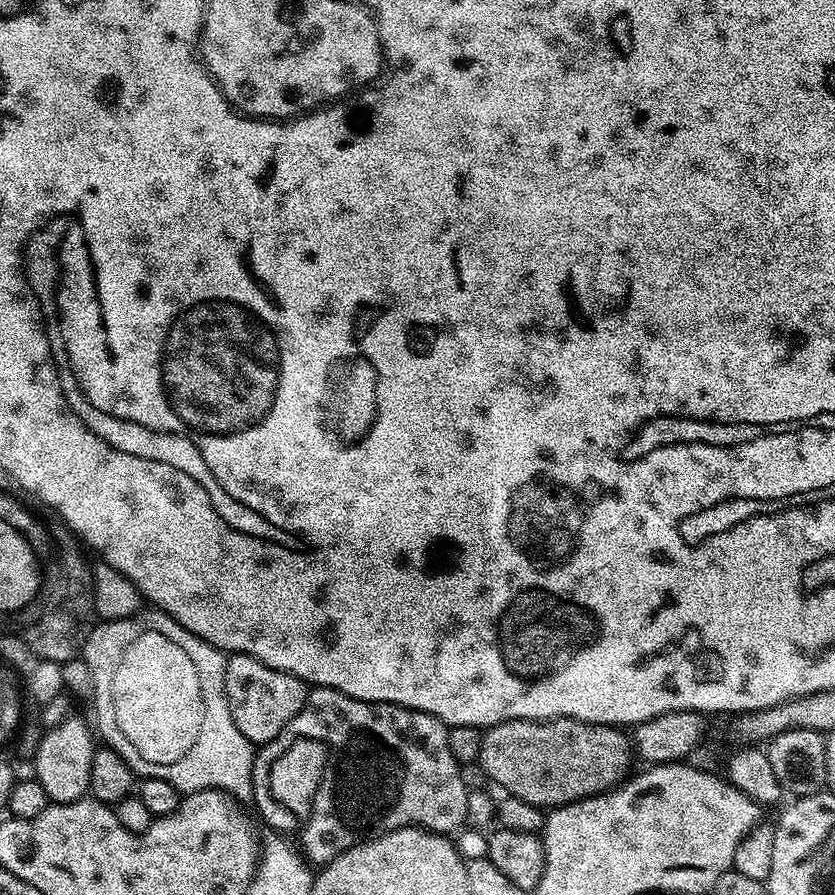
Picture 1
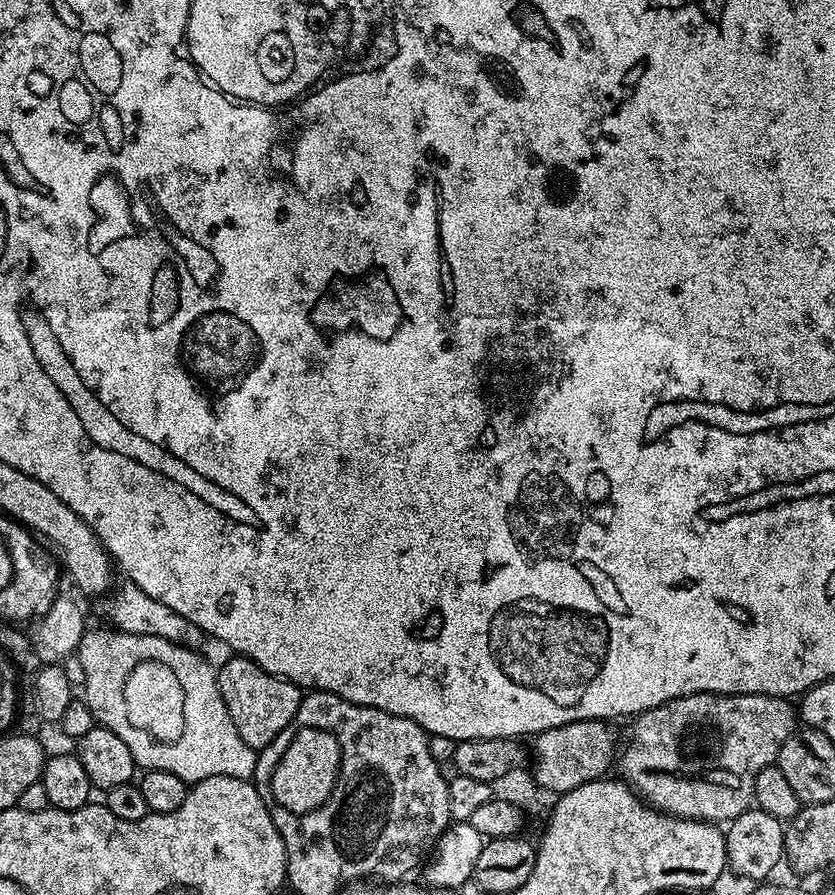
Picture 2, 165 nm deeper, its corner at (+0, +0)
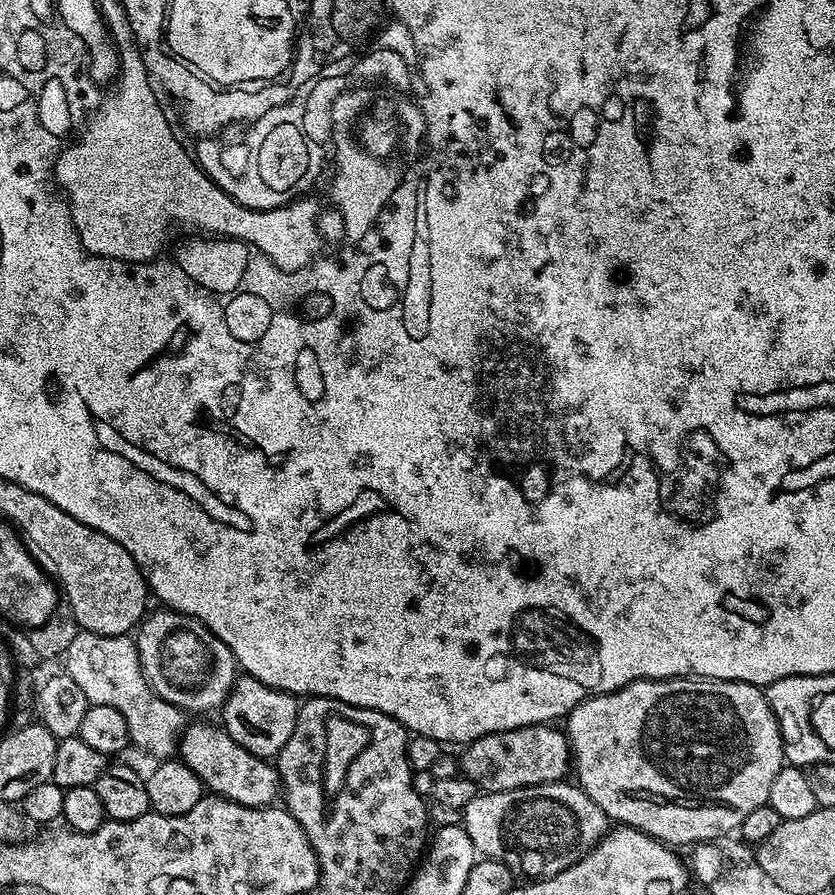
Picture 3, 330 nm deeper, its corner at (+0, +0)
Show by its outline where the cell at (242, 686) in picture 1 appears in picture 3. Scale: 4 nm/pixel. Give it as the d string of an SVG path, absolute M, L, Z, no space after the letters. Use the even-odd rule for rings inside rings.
M240 674L237 675L228 697L224 700L223 712L224 721L222 721L222 727L225 732L230 734L230 738L234 738L234 742L238 742L238 746L250 750L250 754L255 756L275 758L279 756L282 746L286 746L286 742L290 742L290 734L294 734L294 726L300 713L300 704L297 697L293 696L292 693L266 686L262 682L258 682L258 678L253 676Z

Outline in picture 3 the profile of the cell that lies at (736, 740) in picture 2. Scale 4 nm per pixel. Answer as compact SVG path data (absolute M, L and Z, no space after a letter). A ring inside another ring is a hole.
M681 678L678 680L635 680L613 692L607 692L601 696L592 696L588 700L583 700L573 712L568 713L566 723L568 723L568 728L566 727L568 747L572 749L574 776L576 772L574 780L578 787L608 815L609 821L615 822L617 825L626 828L633 828L639 832L645 832L648 836L652 836L654 839L660 840L663 844L669 846L680 846L676 844L695 846L709 842L720 842L720 839L722 839L723 836L728 836L731 832L735 833L742 826L742 822L746 822L746 818L753 810L758 810L767 805L768 799L770 798L770 785L774 782L775 776L778 775L778 770L785 767L786 764L784 759L784 739L780 733L776 715L774 714L774 710L770 710L770 702L768 701L765 689L759 684L747 684L746 682L734 682L733 680L701 680L699 678Z

